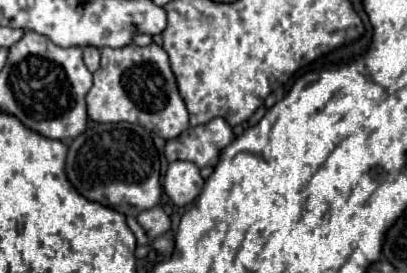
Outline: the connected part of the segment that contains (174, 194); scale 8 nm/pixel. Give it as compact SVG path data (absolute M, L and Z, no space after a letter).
M173 161L165 173L165 193L171 197L175 205L189 205L197 199L203 189L203 177L199 175L199 167L189 161Z

